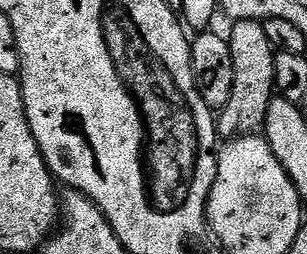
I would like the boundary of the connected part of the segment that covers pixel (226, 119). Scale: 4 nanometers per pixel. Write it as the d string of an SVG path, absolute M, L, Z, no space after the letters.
M238 19L231 24L232 32L226 38L230 45L230 57L234 57L234 89L230 101L218 111L218 135L221 140L239 139L241 135L255 135L266 121L266 109L276 91L274 61L277 50L266 37L263 22L258 19Z

